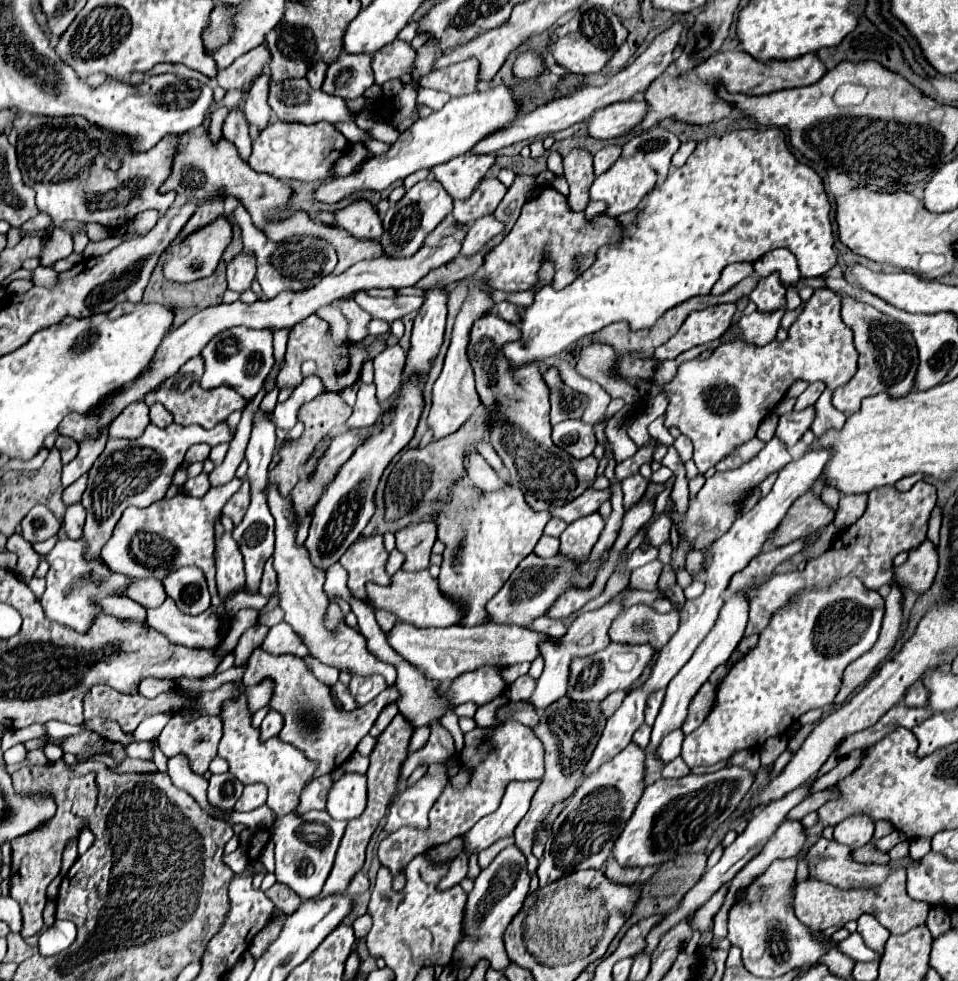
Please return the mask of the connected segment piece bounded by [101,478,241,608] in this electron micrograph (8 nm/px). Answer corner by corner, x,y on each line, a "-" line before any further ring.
233,478
229,484
223,484
223,486
217,486
217,488
211,488
203,498
193,498
185,492
179,492
177,496
173,498
163,498
155,504
151,504
149,508
135,508
135,506
129,506
121,520
117,522
115,530
113,530
113,536
111,540
105,544
105,548
101,548
101,558
105,560
105,564
109,568
113,568
115,572
121,572
133,580
139,580
139,578
151,578
155,576
157,580
165,578
171,570
177,570
177,568
183,568
183,566
197,566
203,570
205,574
205,580
207,580
207,586
209,586
209,592
211,592
211,606
219,608
224,605
217,588
215,588
215,562
213,562
213,552
215,552
215,520
221,518
221,510
225,506
225,502
239,490
241,486
241,480
239,478

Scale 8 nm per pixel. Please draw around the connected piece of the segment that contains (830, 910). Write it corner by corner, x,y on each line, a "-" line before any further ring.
891,868
881,886
859,890
833,888
829,884
813,880
813,876
807,876
803,882
797,884
794,908
797,918
813,930
827,930
831,926
841,926
849,920
857,920
861,914
873,914
885,928
889,928
891,934
905,934
911,928
925,924
929,912
929,904
909,898
905,890
905,870
901,868

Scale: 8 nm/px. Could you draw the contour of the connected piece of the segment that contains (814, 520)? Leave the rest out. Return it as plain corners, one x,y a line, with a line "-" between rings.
809,490
805,496
797,498
789,512
785,514
785,518
781,520
779,528
775,530
771,542
775,548
785,546
793,540
805,538
811,532
827,526
833,520
835,512
831,508
827,508
819,496
815,496
813,490

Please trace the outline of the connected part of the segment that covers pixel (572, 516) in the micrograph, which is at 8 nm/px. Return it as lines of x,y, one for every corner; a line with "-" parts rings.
589,488
579,498
575,498
573,502
569,502
569,504
565,504
561,508
553,508
551,514
555,518
561,518
567,524
571,524
577,518
583,518
583,516
589,516
589,514
597,512
599,506
605,500
609,500
609,490
593,490
593,488

